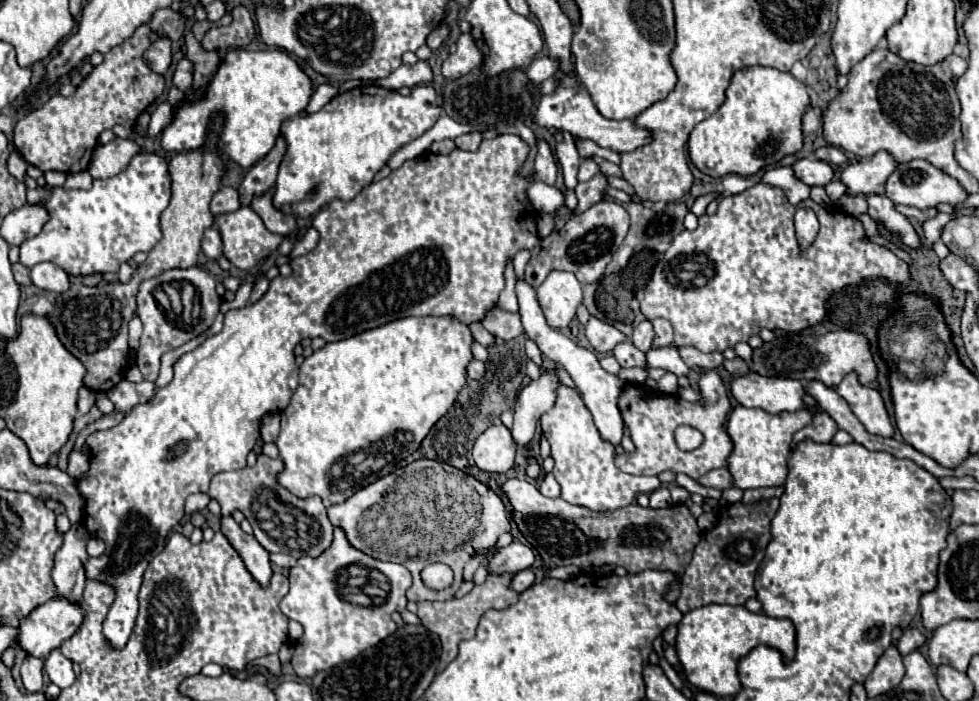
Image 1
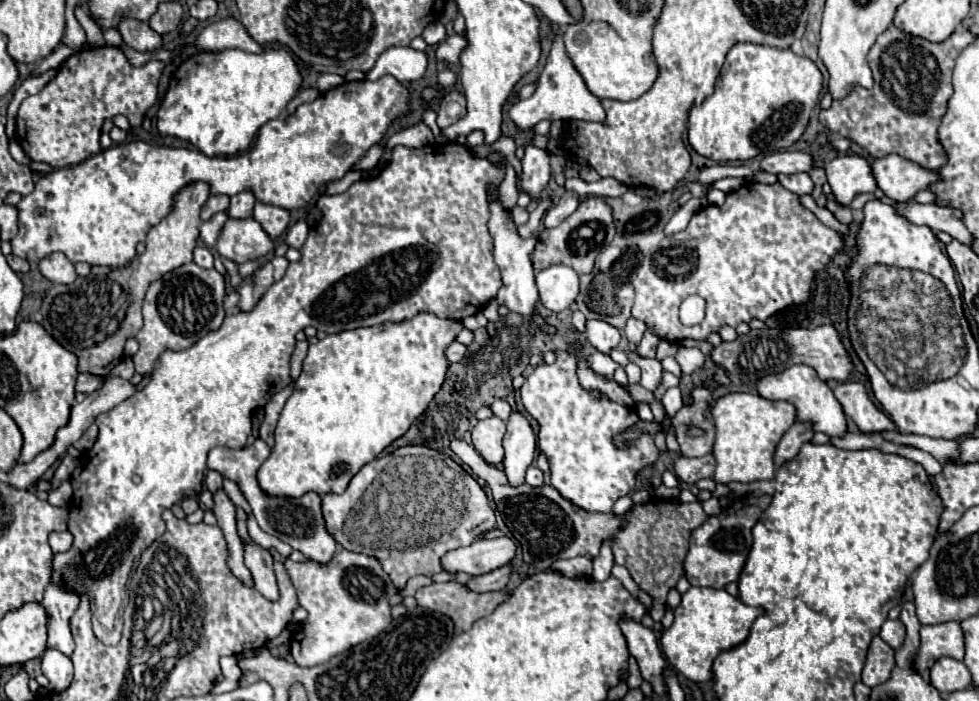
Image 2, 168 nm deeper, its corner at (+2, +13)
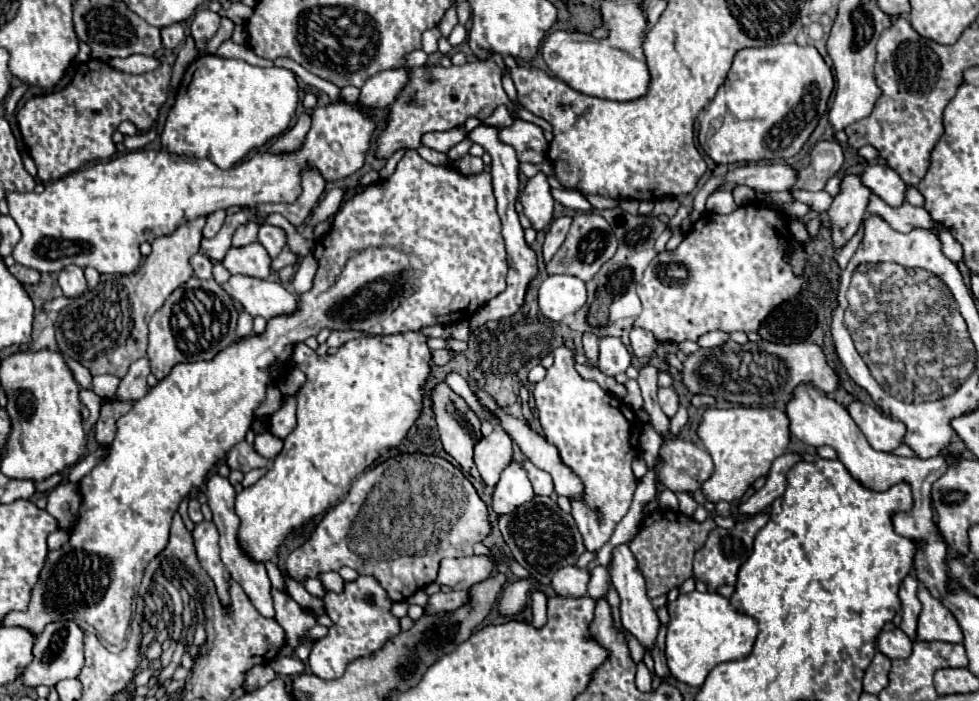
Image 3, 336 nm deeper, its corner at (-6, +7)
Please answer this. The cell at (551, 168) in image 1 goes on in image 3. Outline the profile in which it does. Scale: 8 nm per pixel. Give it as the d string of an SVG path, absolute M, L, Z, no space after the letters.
M538 172L536 176L528 178L520 202L524 206L524 214L530 218L532 226L536 230L542 230L550 220L552 220L552 210L554 210L554 198L550 192L548 176L544 172Z

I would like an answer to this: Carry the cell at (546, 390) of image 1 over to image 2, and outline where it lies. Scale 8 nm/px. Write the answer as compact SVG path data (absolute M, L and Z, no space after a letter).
M512 412L508 418L508 432L504 436L504 460L502 472L512 488L524 482L526 468L536 458L536 436L528 420L520 412Z

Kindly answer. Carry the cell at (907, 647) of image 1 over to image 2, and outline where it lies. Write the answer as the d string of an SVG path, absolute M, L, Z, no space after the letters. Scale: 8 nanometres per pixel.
M886 620L880 628L880 638L894 650L898 650L902 646L904 636L906 636L906 628L902 626L900 620Z

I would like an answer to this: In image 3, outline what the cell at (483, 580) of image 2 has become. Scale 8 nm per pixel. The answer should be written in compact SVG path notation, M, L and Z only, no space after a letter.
M450 590L450 592L438 592L434 596L430 596L428 614L436 614L436 612L450 612L456 610L464 604L470 602L470 592L468 590Z

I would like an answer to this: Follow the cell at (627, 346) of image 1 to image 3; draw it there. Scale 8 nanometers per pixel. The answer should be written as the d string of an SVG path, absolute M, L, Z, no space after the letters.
M668 386L668 388L658 388L658 400L660 400L660 406L662 406L664 414L666 414L668 418L672 418L672 416L676 414L678 406L680 406L676 390L674 390L672 386Z

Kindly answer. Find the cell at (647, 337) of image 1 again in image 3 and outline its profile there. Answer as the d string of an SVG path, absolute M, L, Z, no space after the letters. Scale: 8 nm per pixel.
M634 328L630 332L630 346L632 346L632 354L634 356L646 358L646 356L654 354L654 350L658 346L658 340L654 340L652 332L646 332L642 328Z

